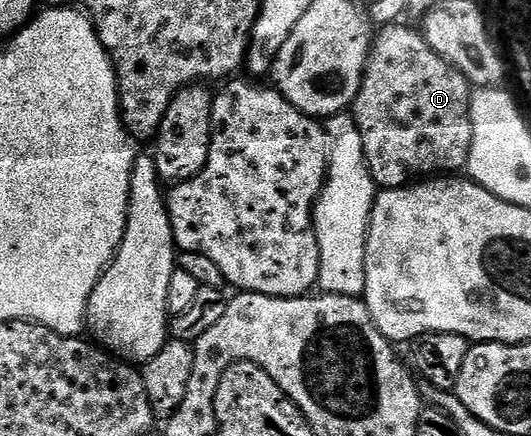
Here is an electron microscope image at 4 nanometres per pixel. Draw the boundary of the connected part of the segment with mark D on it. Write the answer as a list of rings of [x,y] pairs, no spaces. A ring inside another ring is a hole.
[[[385,24],[376,31],[373,39],[373,47],[369,50],[369,59],[365,65],[365,75],[361,81],[359,92],[355,96],[351,113],[355,124],[359,128],[361,137],[361,152],[364,165],[367,167],[367,174],[373,177],[373,182],[381,190],[398,190],[401,186],[407,186],[424,179],[426,176],[453,176],[458,172],[464,171],[469,164],[469,153],[471,152],[471,140],[473,139],[473,125],[469,115],[469,100],[471,97],[471,87],[469,82],[455,67],[450,66],[431,44],[427,44],[424,33],[420,29],[412,30],[409,26],[402,24]]]

